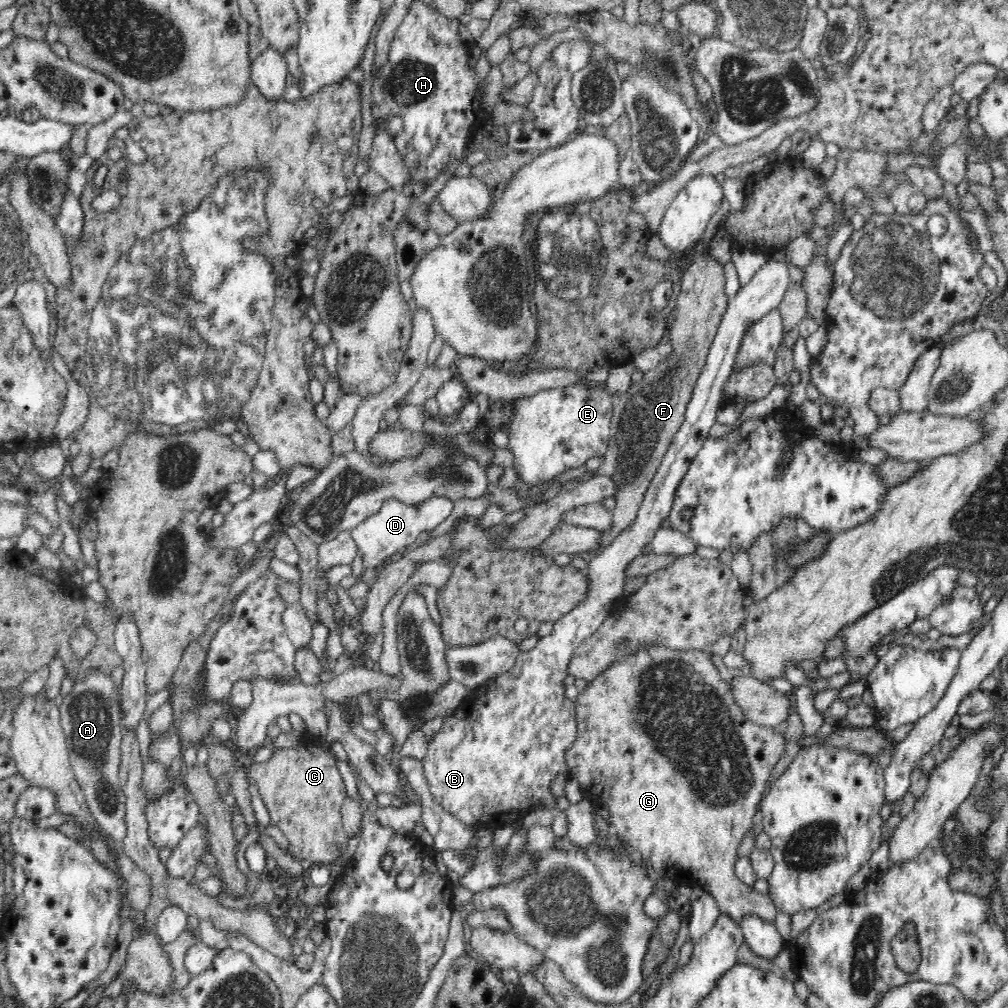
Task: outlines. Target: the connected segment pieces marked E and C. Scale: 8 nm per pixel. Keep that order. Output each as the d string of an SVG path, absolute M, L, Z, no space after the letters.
M568 385L515 399L513 403L507 436L518 475L517 487L520 483L525 489L548 483L567 471L584 468L590 458L605 456L615 403L606 390Z
M275 747L268 761L252 763L246 773L258 786L271 825L278 826L283 832L294 858L329 866L341 856L349 840L341 815L347 794L332 755L320 747Z

